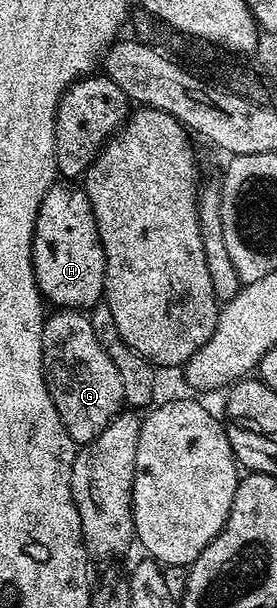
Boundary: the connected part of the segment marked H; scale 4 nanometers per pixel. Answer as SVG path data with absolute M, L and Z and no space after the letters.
M49 187L40 201L36 212L36 226L32 230L32 272L36 276L36 286L45 297L48 296L64 310L88 310L102 300L104 294L104 248L100 245L100 235L88 197L79 187Z

